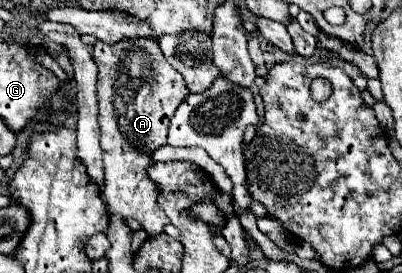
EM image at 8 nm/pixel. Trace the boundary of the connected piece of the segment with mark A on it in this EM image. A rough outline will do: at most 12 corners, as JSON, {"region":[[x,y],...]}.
{"region":[[147,38],[97,40],[111,214],[171,220],[147,176],[189,94]]}

